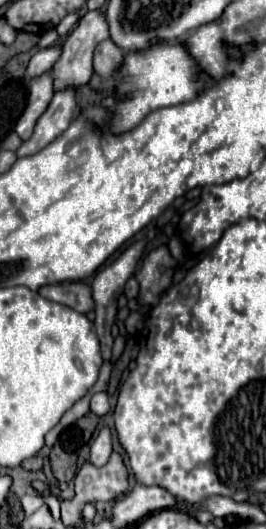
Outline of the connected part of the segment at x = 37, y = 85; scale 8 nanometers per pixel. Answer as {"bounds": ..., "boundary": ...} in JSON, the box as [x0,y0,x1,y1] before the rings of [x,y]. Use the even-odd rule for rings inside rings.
{"bounds":[16,73,54,141],"boundary":[[[48,73],[30,81],[28,105],[16,123],[16,133],[20,135],[20,139],[26,141],[32,135],[32,129],[34,129],[38,117],[46,111],[48,103],[52,101],[52,95],[54,95],[54,89],[52,89],[52,79]]]}

